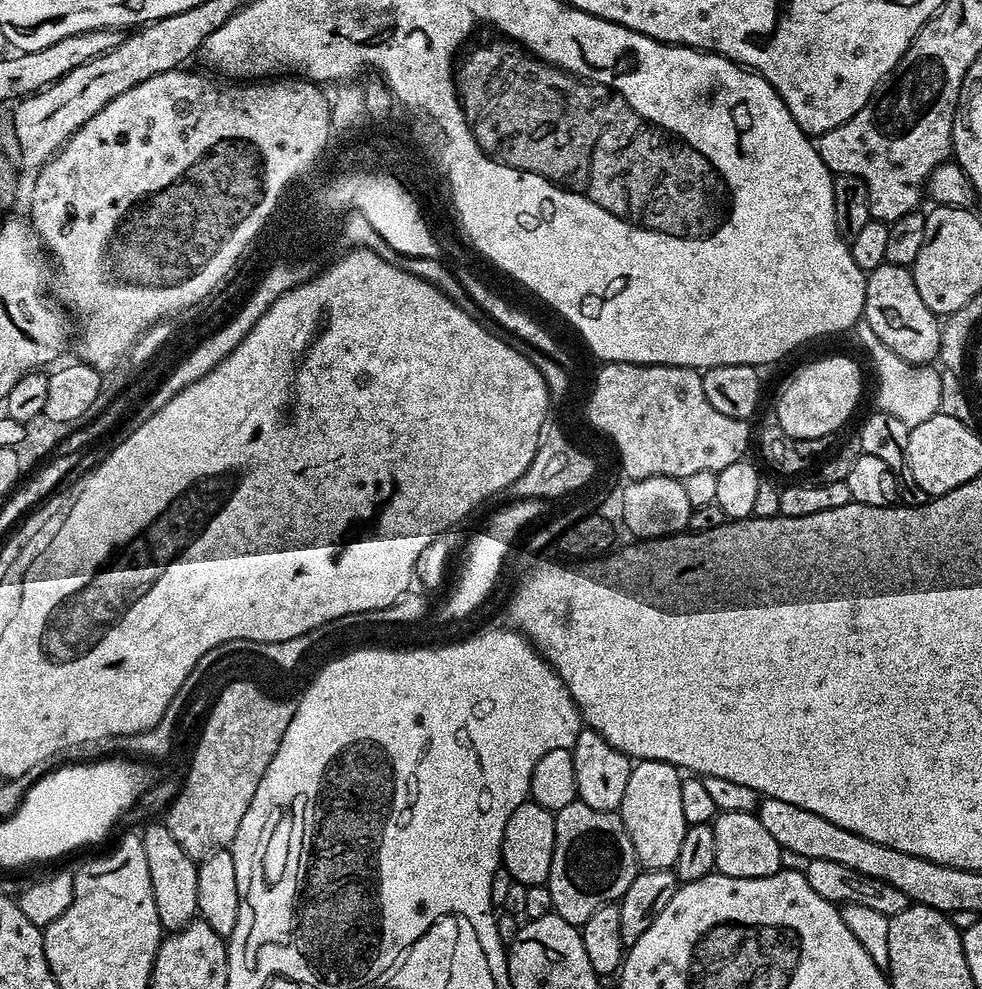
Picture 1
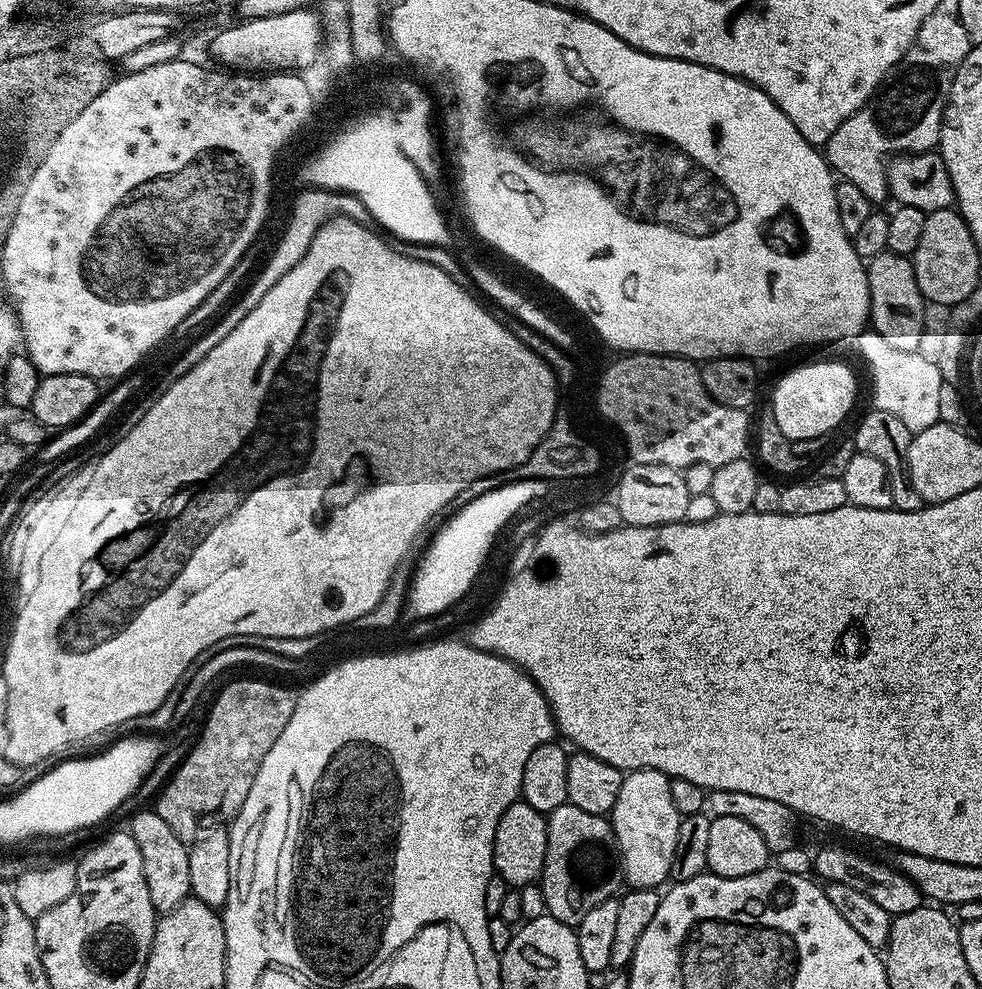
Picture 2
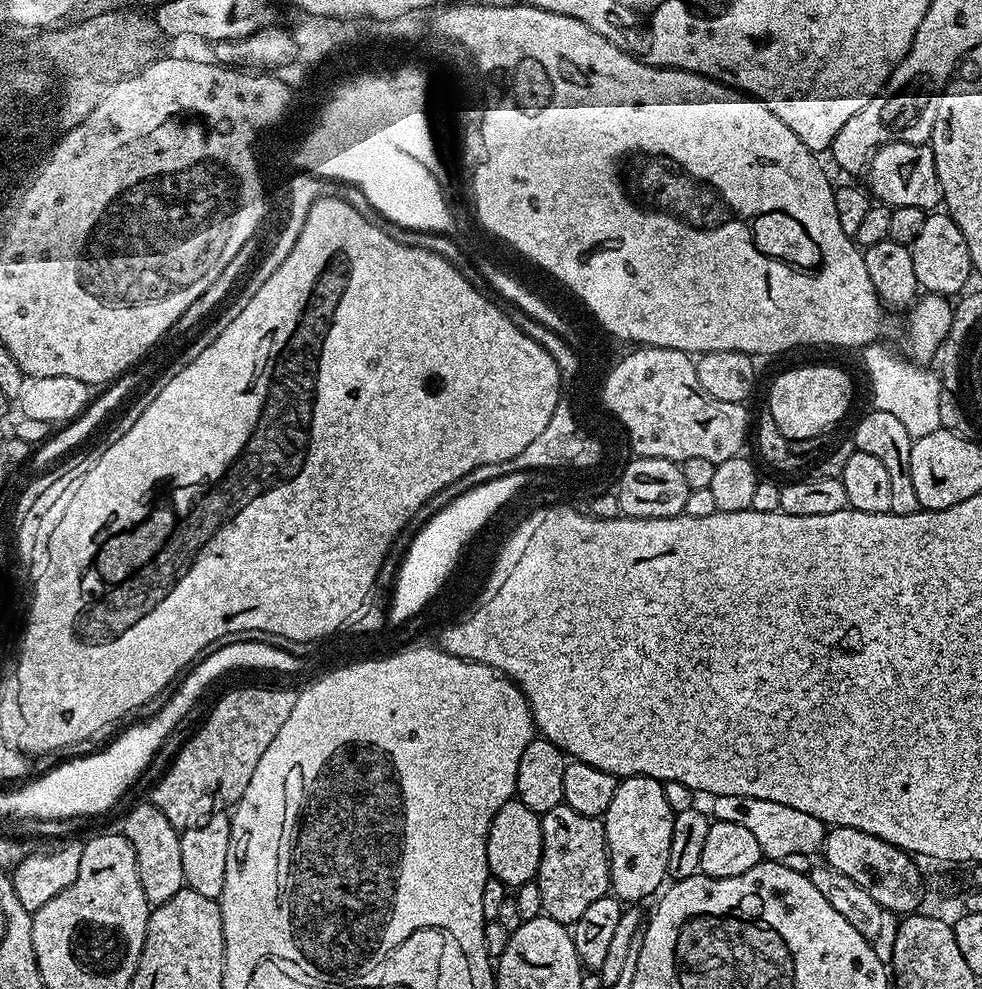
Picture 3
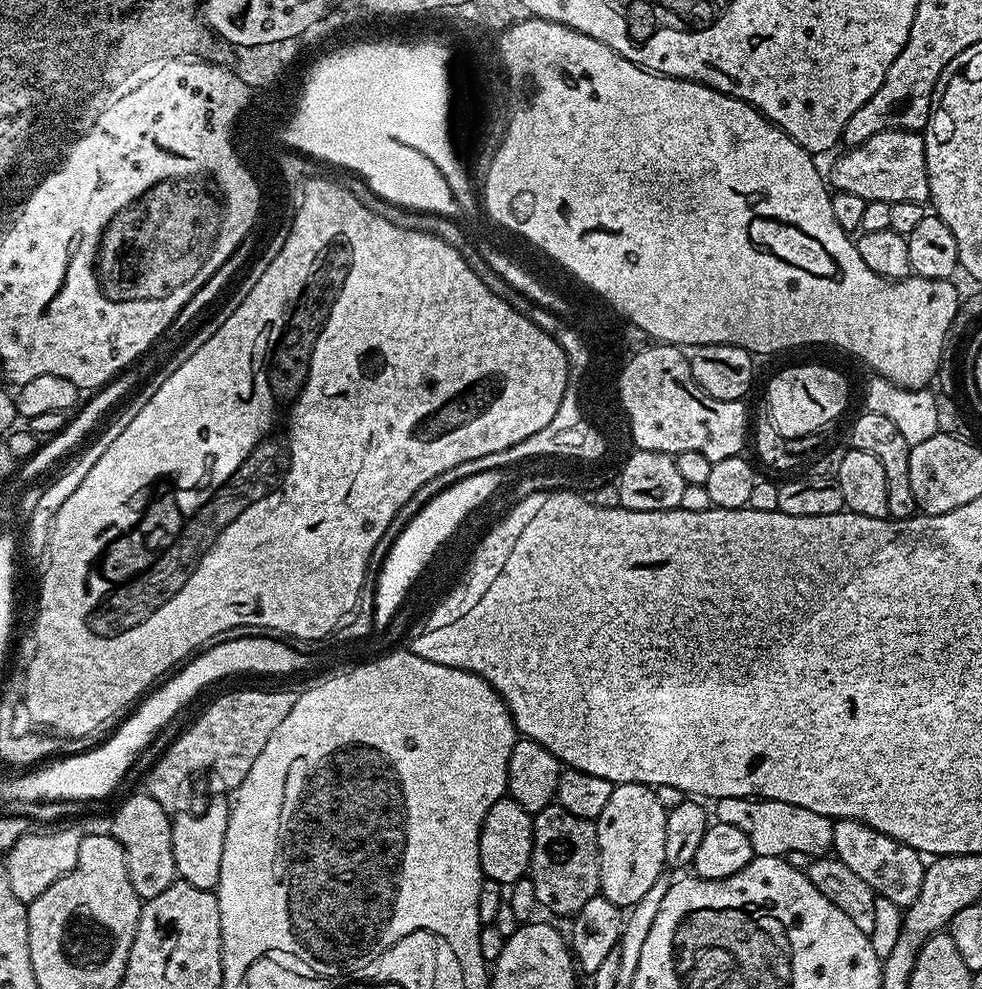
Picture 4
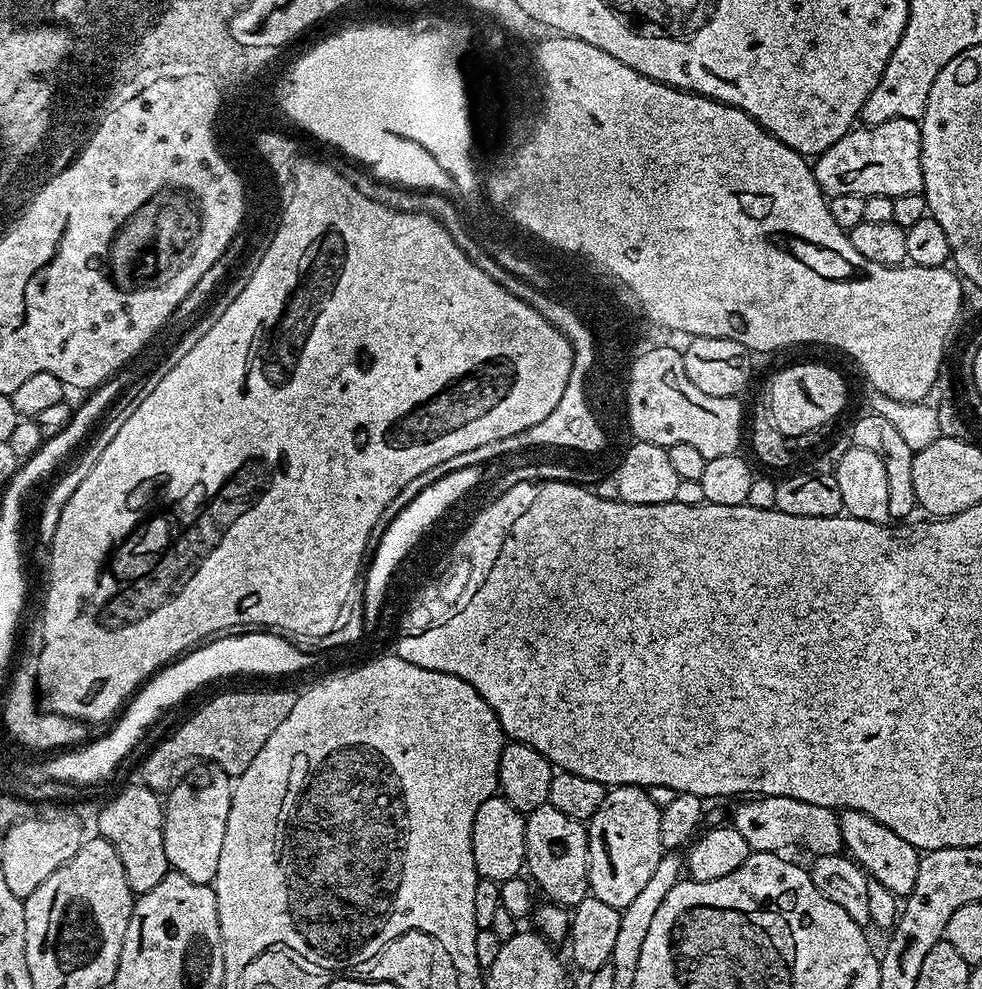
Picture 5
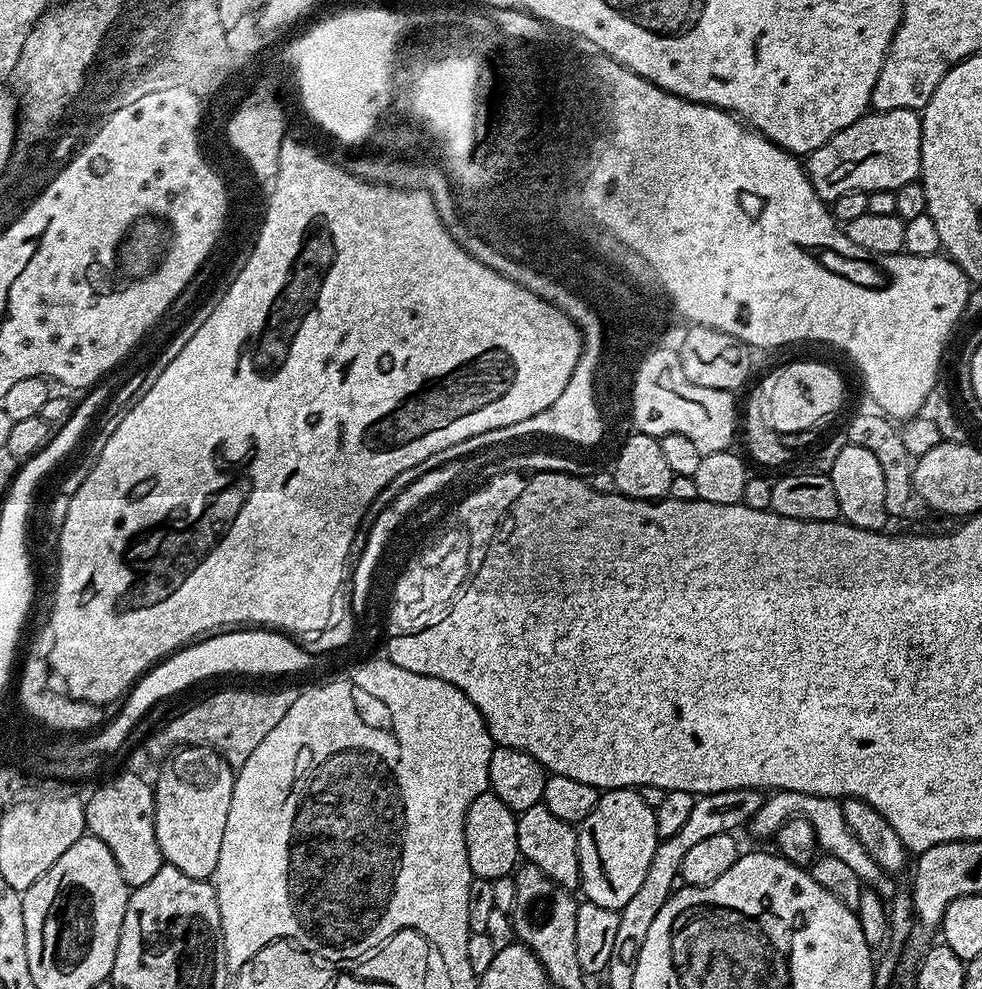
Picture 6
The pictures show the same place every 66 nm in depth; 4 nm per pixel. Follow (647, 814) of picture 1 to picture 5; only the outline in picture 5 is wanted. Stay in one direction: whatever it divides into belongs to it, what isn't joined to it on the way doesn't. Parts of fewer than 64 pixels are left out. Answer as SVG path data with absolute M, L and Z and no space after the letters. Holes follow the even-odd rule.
M621 784L605 791L602 806L587 821L588 849L590 862L588 863L588 887L591 895L598 897L606 906L623 909L630 906L630 902L641 899L648 888L648 883L656 876L660 868L660 814L661 808L654 806L645 789L634 784Z

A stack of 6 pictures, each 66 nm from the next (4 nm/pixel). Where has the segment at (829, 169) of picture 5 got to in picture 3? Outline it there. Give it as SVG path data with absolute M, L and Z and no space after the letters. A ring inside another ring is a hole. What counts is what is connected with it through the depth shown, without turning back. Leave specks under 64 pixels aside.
M889 140L881 144L872 154L866 169L868 184L866 188L879 203L892 208L898 206L918 206L925 210L936 210L941 207L942 197L938 170L934 166L934 154L931 143L911 144Z

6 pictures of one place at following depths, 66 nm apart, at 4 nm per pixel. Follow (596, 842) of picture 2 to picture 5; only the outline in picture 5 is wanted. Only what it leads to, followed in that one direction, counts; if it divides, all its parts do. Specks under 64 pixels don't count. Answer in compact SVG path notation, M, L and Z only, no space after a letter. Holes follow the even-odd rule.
M550 803L538 806L527 813L526 826L526 872L531 883L545 892L553 904L563 905L571 910L590 894L588 887L588 830L583 820L570 818L562 810L554 810Z

